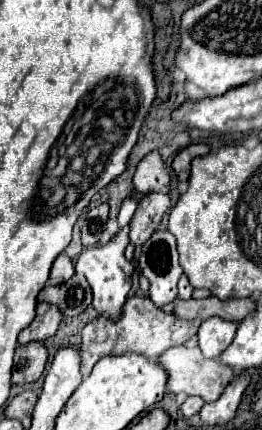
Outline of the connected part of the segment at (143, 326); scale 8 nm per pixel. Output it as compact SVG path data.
M136 294L132 298L126 300L122 314L118 320L110 320L106 316L96 316L94 320L90 320L84 330L82 330L82 344L80 344L80 352L82 352L82 376L90 376L92 366L102 358L102 356L118 356L118 354L126 354L126 352L138 352L144 354L150 360L156 360L160 354L164 354L168 348L172 346L180 346L184 344L188 338L192 338L196 334L200 326L200 320L182 320L174 314L166 314L164 310L156 308L148 296L144 294Z

